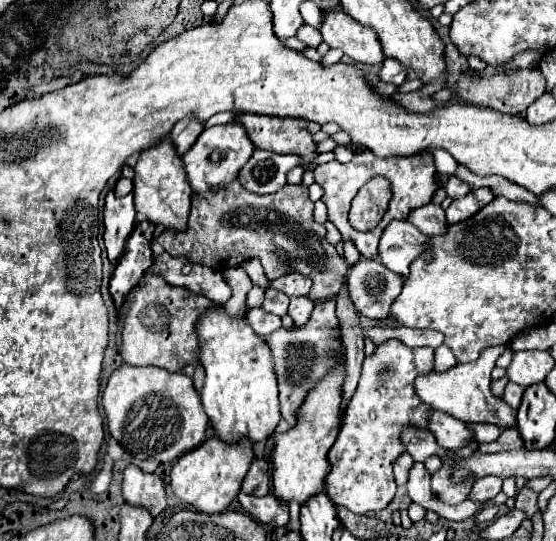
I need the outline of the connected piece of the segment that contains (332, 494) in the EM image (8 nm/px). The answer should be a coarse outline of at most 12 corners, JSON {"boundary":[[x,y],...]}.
{"boundary":[[433,349],[365,357],[327,455],[325,489],[357,515],[397,489],[405,427],[427,429],[415,379]]}

